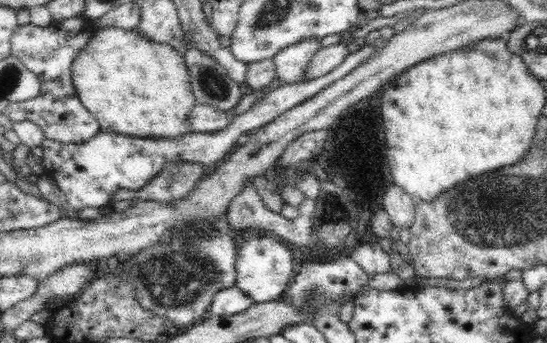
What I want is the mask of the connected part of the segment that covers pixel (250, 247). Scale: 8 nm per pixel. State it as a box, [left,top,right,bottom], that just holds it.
[235,232,293,303]

